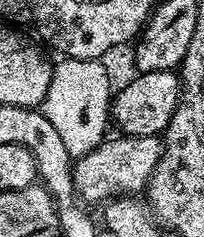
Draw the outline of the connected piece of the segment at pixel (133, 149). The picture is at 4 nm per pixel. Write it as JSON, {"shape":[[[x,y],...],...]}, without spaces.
{"shape":[[[156,136],[108,137],[83,158],[74,159],[75,193],[84,203],[106,204],[120,196],[135,196],[146,191],[147,182],[153,176],[163,155],[163,143]]]}

